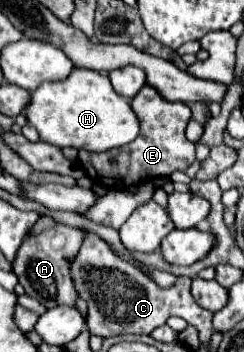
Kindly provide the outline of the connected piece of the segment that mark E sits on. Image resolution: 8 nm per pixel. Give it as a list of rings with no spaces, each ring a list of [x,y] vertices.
[[[144,86],[132,100],[132,110],[140,118],[140,134],[134,142],[108,152],[78,152],[78,160],[84,168],[84,172],[92,178],[92,182],[98,182],[112,190],[126,190],[130,186],[138,186],[146,180],[154,178],[168,178],[176,170],[188,170],[194,162],[196,146],[188,142],[186,138],[186,124],[192,118],[190,108],[184,102],[168,102],[164,100],[158,90],[152,86]]]

